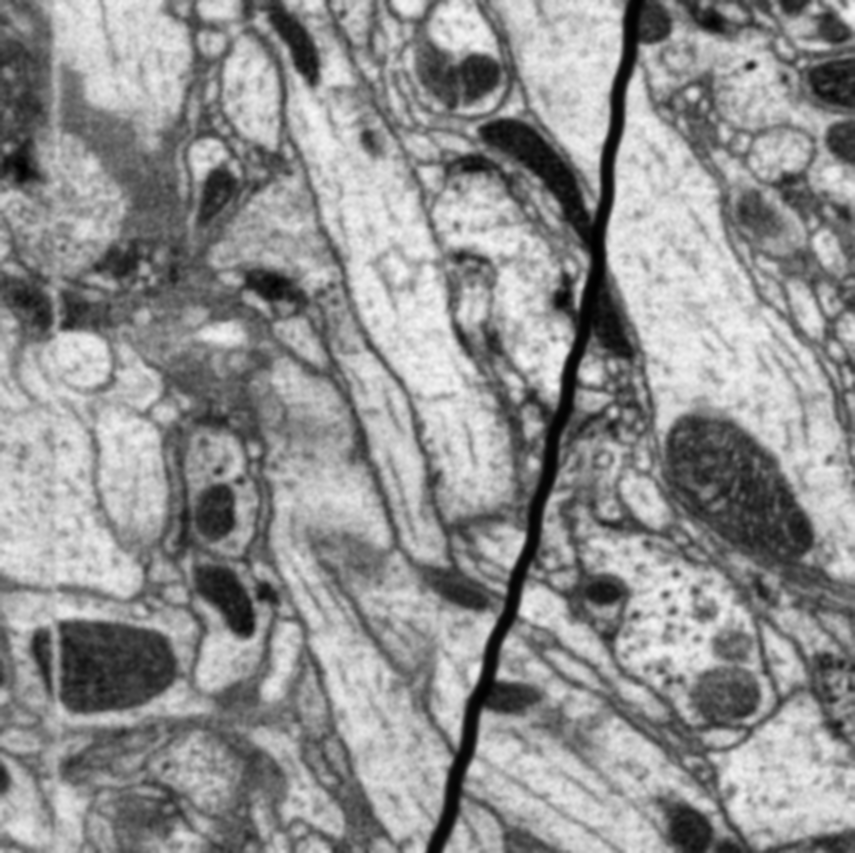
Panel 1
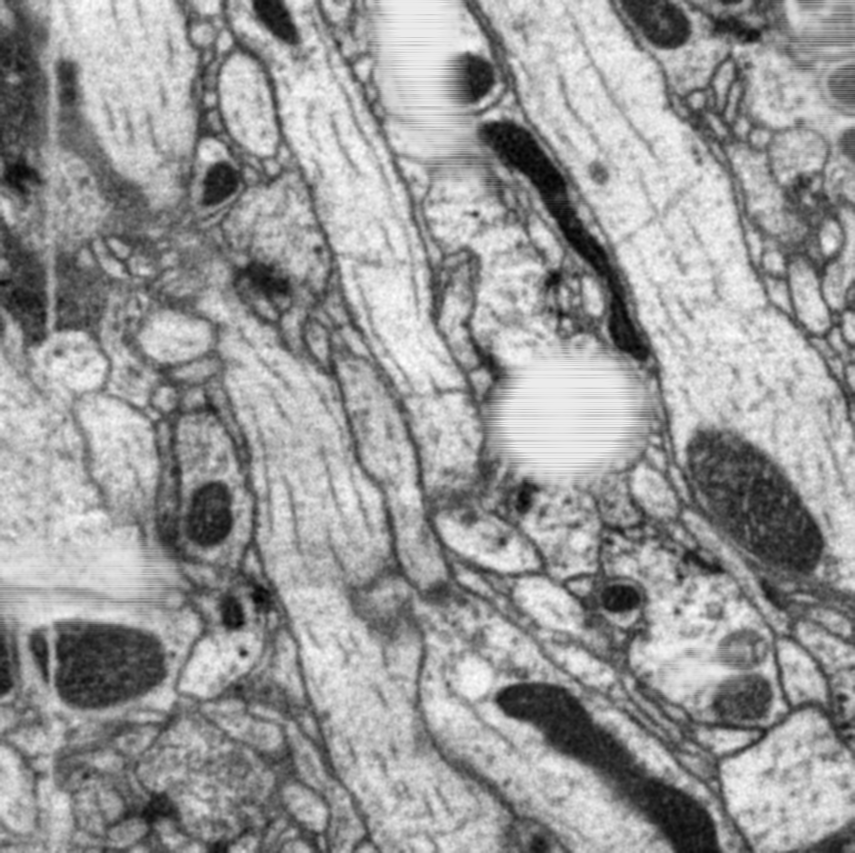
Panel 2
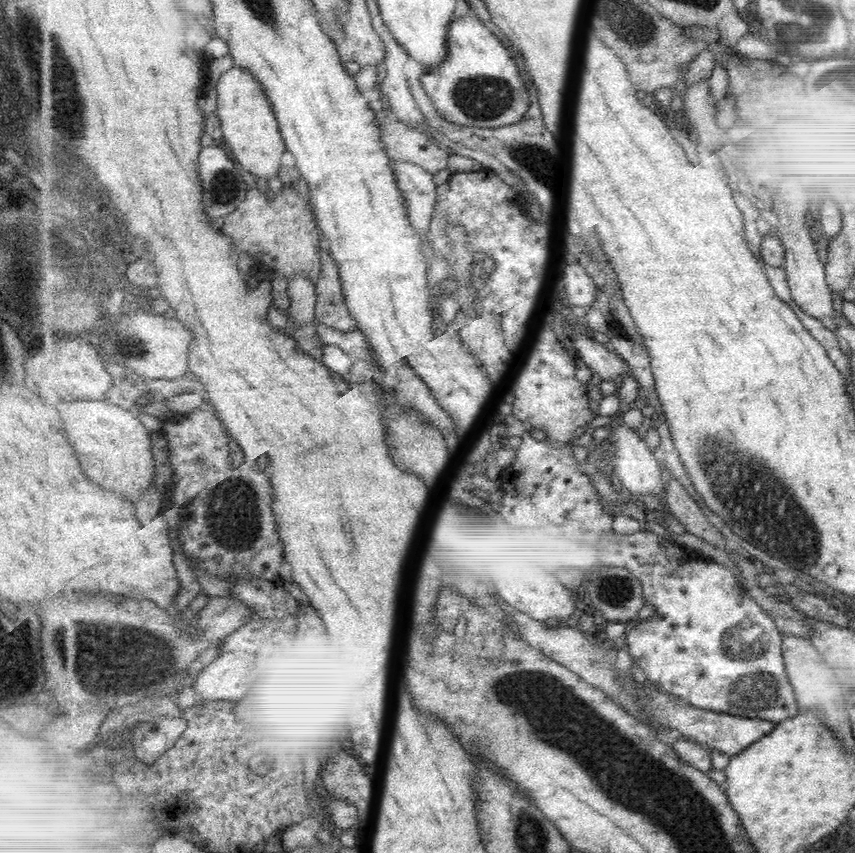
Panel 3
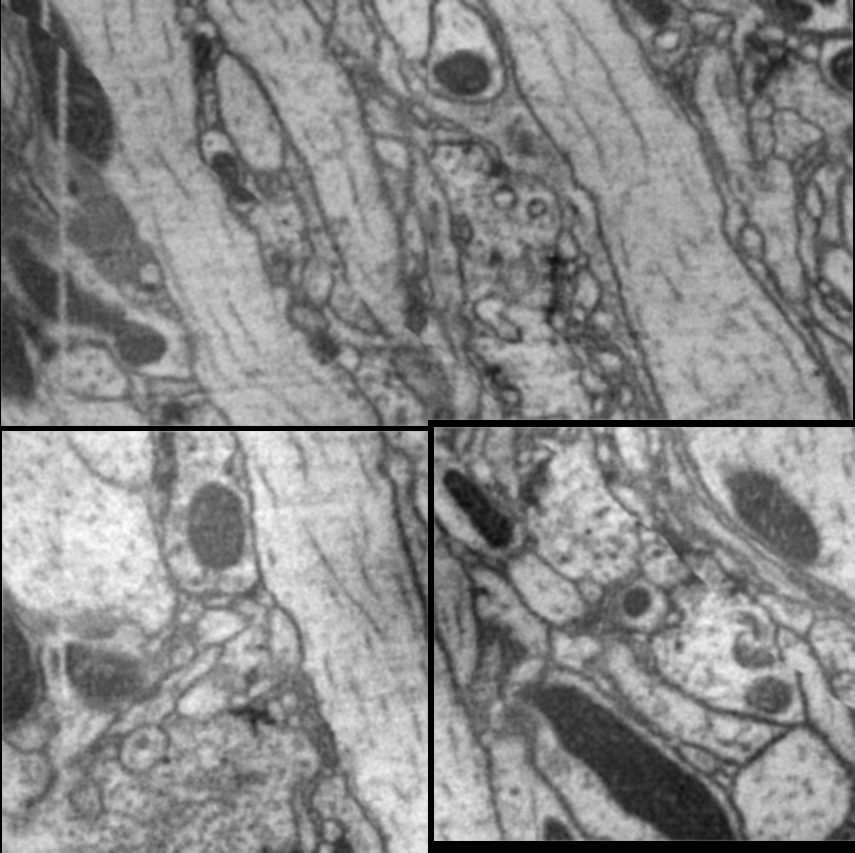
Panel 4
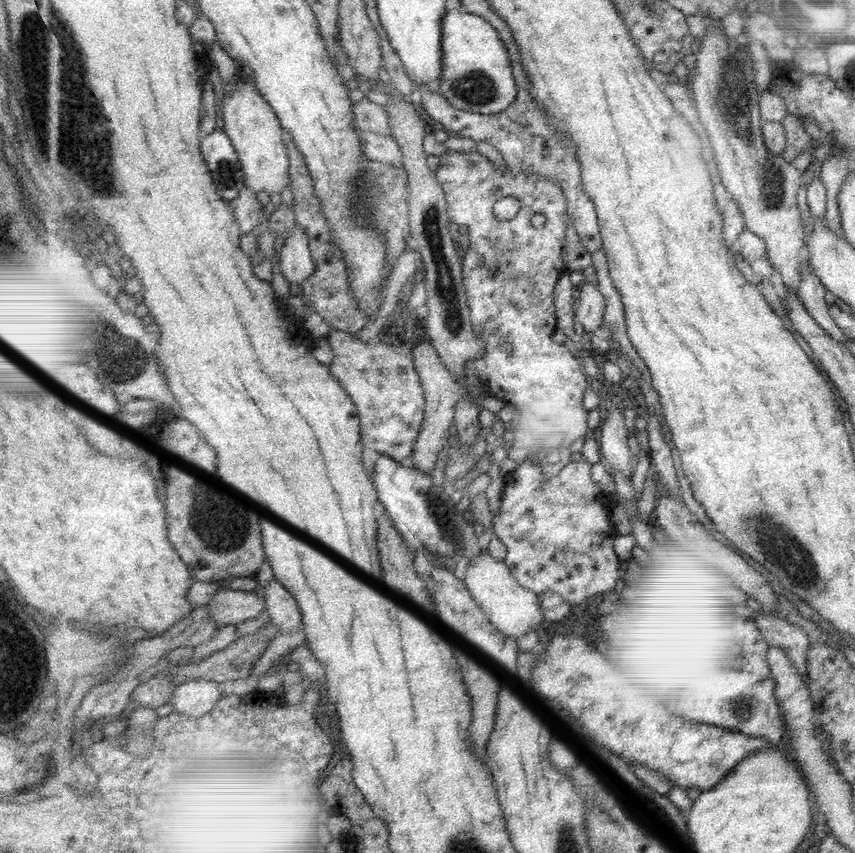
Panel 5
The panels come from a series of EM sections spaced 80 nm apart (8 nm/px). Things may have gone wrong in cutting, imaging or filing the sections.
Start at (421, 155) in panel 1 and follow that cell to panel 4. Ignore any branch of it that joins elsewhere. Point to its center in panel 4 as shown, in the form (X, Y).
(384, 122)

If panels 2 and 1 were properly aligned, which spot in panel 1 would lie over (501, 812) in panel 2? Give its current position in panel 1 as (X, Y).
(481, 808)

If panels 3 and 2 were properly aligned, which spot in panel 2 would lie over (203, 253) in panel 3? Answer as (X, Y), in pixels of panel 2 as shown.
(208, 245)

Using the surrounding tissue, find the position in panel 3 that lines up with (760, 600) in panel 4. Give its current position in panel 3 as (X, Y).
(764, 611)

